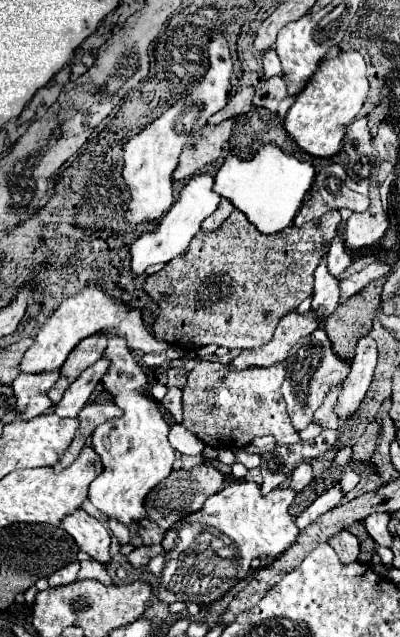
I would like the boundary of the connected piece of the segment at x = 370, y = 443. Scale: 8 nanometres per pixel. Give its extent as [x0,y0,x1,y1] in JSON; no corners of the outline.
[352,422,378,462]

